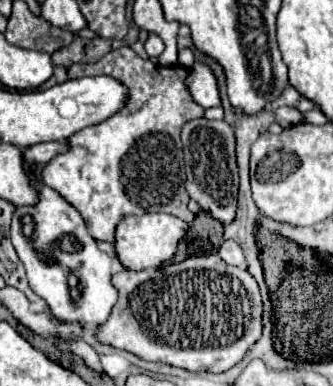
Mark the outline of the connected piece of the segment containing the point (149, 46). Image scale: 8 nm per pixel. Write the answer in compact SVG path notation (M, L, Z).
M149 35L147 43L145 43L145 51L149 53L149 57L159 57L163 53L163 49L165 49L163 41L157 35Z

